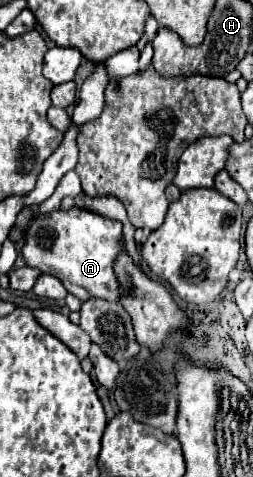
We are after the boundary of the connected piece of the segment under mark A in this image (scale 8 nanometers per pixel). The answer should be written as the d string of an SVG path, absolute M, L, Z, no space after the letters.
M76 206L68 212L59 209L51 214L34 214L24 230L22 258L26 266L56 276L64 288L80 300L96 296L112 302L122 296L122 288L112 270L114 258L120 250L120 238L122 224L118 220Z

